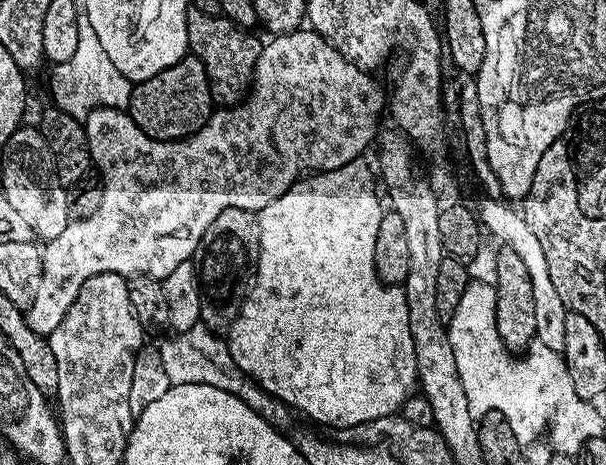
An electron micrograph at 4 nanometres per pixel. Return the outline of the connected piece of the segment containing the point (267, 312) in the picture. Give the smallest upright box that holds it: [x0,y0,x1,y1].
[228,161,416,429]

